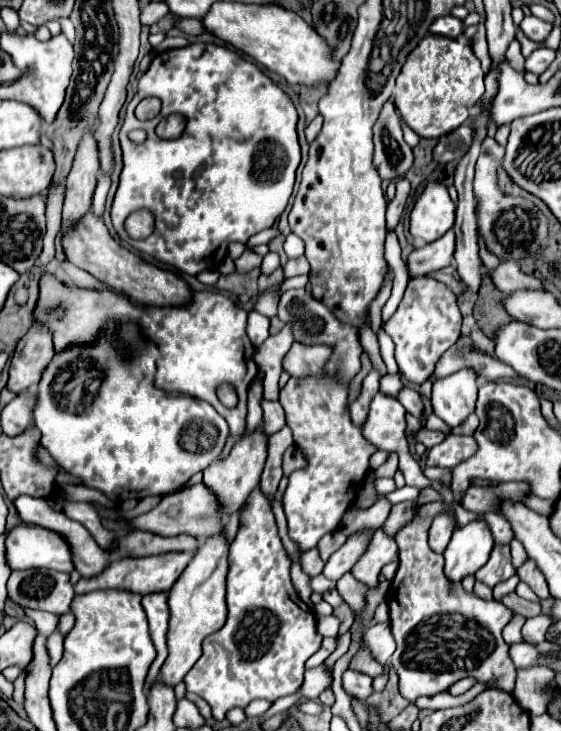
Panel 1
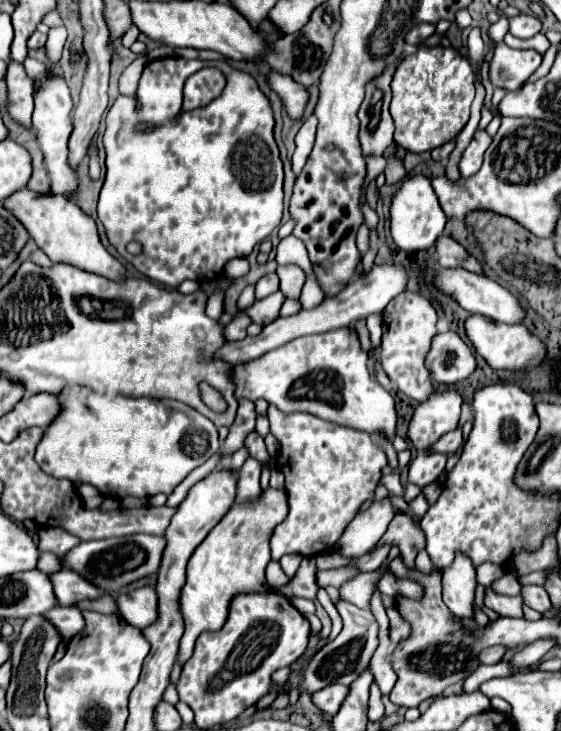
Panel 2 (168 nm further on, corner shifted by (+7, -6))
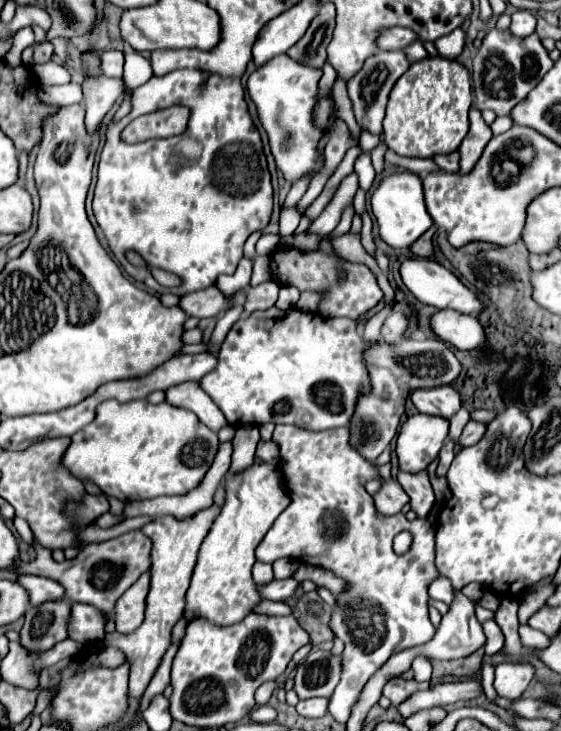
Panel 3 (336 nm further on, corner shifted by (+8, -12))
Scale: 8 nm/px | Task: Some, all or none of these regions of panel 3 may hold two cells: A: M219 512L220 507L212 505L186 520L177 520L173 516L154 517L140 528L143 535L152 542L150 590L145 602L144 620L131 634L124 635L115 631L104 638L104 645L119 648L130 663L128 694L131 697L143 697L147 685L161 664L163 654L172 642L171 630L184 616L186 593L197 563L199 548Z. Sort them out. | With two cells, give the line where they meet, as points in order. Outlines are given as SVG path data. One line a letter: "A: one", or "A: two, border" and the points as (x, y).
A: one

